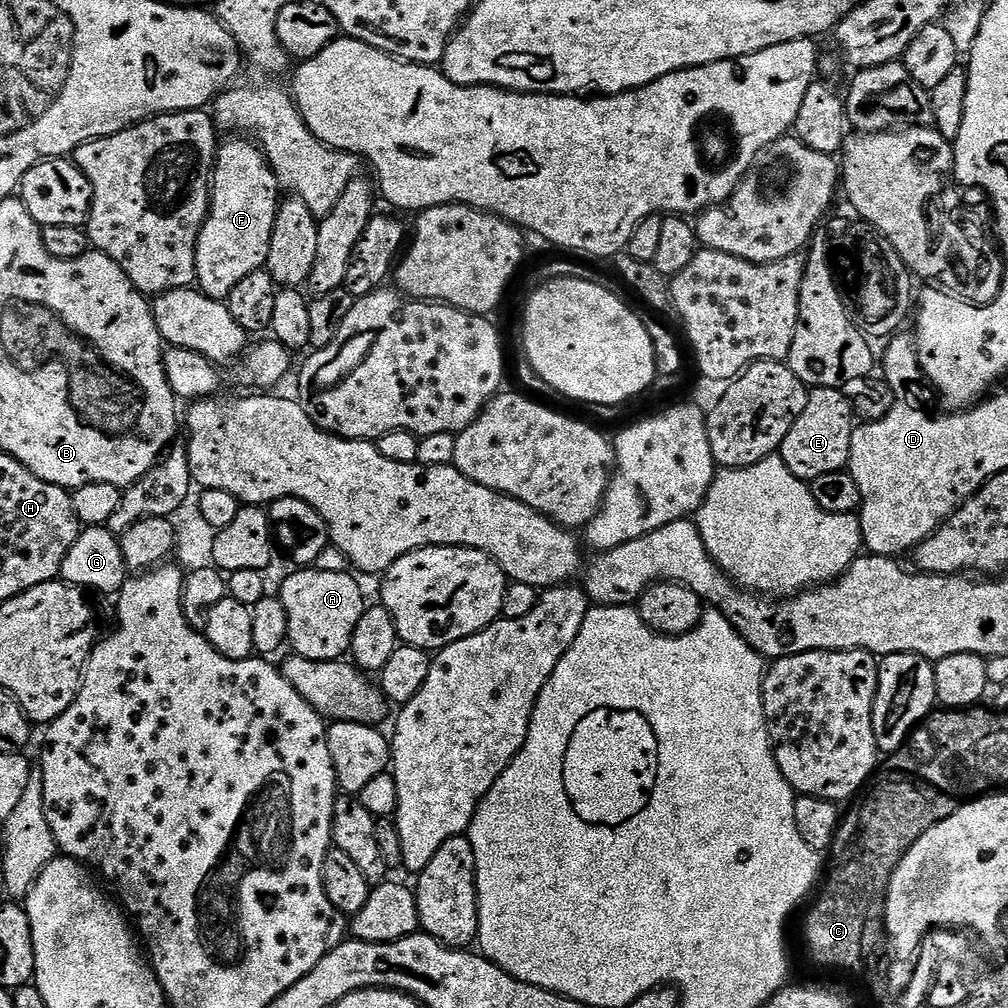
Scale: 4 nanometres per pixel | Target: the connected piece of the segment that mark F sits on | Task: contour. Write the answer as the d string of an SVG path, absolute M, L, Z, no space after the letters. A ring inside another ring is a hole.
M228 138L225 144L223 141L219 145L216 169L212 171L212 202L196 243L196 284L199 291L212 300L227 301L230 290L234 290L246 274L254 274L267 265L274 218L281 196L278 178L259 144L248 138Z

